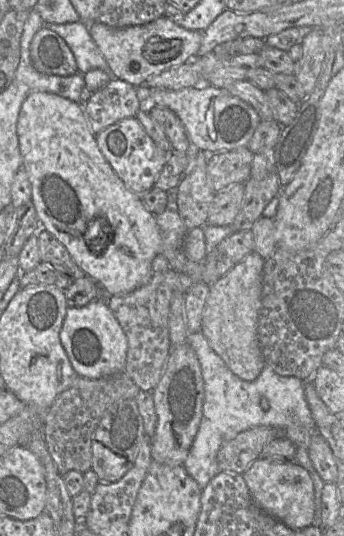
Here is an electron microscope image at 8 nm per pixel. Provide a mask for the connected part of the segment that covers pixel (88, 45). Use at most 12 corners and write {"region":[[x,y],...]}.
{"region":[[78,21],[44,24],[66,42],[78,73],[94,69],[110,73],[90,35]]}

